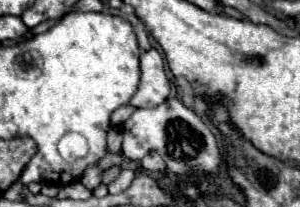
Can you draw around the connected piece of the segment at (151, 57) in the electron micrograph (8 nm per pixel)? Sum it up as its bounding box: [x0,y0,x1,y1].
[131,49,171,107]

